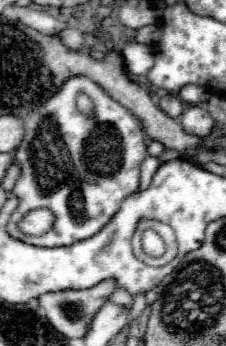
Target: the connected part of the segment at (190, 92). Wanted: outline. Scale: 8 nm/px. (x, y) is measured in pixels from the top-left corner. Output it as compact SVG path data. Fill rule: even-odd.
M187 85L179 91L179 97L185 101L185 103L201 103L201 101L207 101L209 95L203 87L199 85Z

